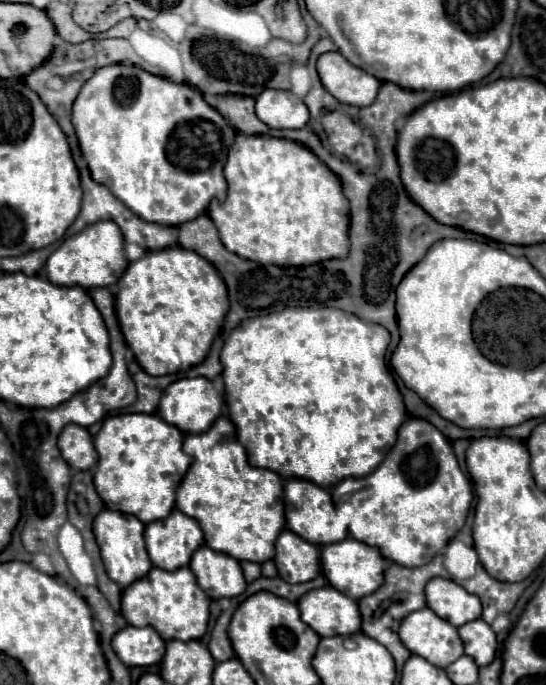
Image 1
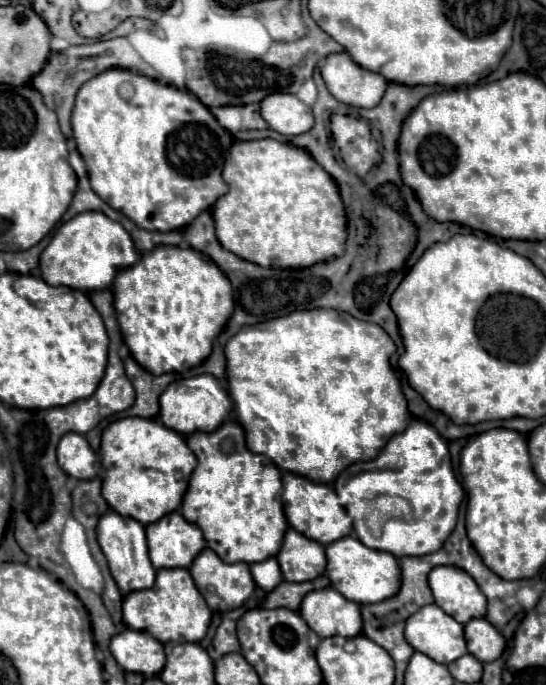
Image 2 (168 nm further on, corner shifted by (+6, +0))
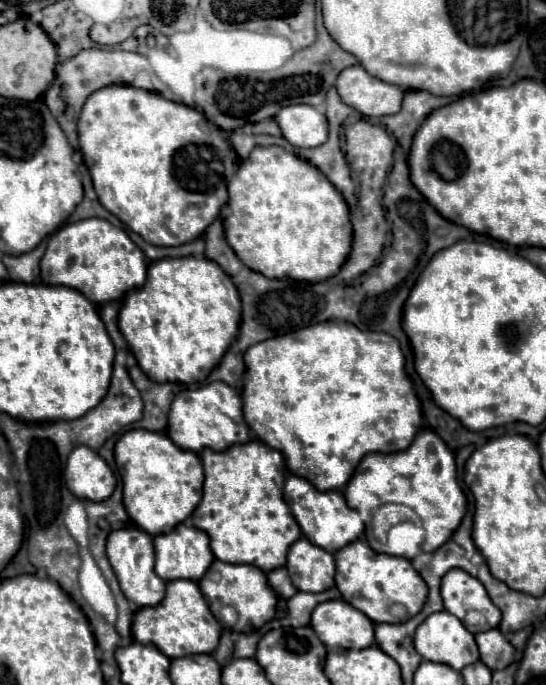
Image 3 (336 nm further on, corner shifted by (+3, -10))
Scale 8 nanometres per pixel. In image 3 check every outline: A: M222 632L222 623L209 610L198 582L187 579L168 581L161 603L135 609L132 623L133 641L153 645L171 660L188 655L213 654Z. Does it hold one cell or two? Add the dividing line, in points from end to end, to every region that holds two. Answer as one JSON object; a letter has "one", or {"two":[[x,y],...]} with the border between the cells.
{"A":"one"}

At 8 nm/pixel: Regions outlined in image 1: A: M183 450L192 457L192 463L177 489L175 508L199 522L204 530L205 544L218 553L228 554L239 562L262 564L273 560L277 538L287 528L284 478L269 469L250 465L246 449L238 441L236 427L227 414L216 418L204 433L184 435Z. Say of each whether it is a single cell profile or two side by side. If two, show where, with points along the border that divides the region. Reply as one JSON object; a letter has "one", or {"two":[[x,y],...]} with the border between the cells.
{"A":"one"}

